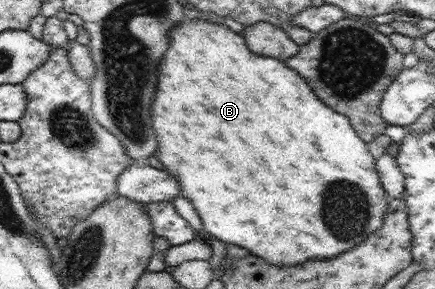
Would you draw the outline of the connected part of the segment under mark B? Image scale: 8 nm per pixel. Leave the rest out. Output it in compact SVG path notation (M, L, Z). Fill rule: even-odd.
M197 18L191 19L190 22L183 21L177 28L173 28L171 46L159 66L159 82L157 82L155 102L151 106L151 118L159 140L158 159L165 166L165 170L179 181L181 194L193 203L204 230L213 238L246 248L251 255L271 264L293 266L311 259L337 257L365 241L383 224L391 198L381 186L375 158L371 155L367 144L359 138L357 131L351 126L348 117L335 112L324 101L319 100L308 82L299 74L295 74L295 70L291 70L286 62L270 56L253 54L243 34L233 32L224 24L219 24L213 19L209 21Z

